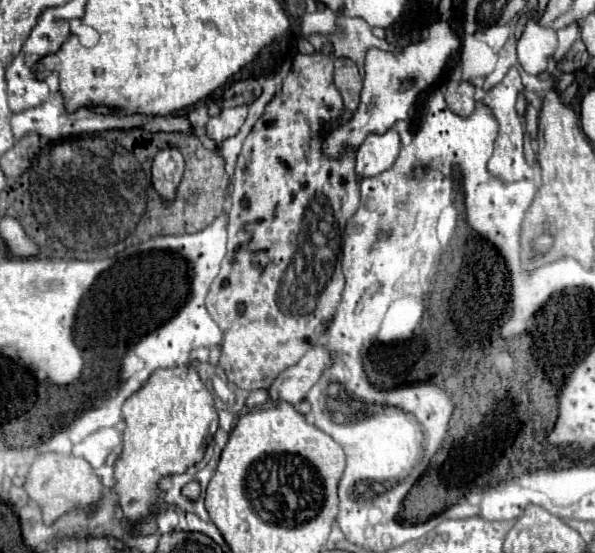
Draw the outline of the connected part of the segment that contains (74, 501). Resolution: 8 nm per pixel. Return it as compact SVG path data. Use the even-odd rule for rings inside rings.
M58 453L40 455L34 461L34 465L30 467L28 479L24 483L24 489L30 497L30 501L34 501L40 507L44 525L52 525L56 519L60 519L62 515L70 513L70 511L76 511L76 509L82 509L82 511L96 509L96 505L100 503L100 497L102 497L102 481L94 473L90 463L82 457L58 455Z

